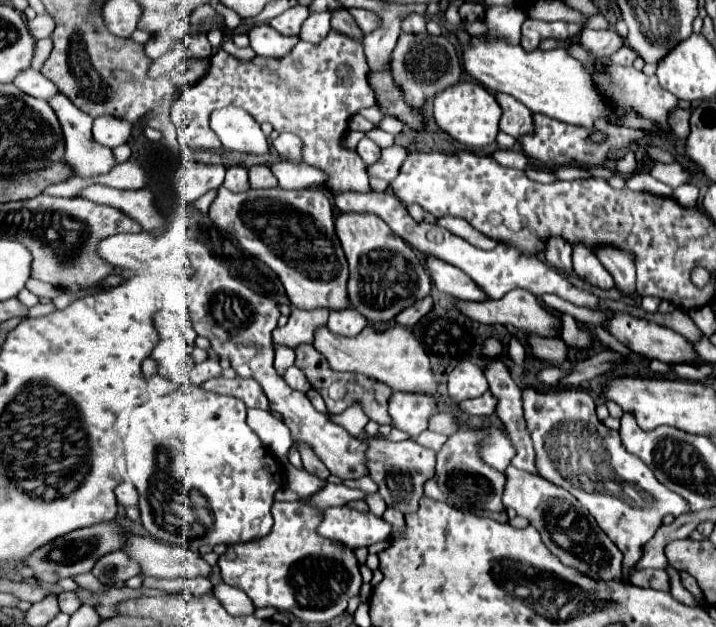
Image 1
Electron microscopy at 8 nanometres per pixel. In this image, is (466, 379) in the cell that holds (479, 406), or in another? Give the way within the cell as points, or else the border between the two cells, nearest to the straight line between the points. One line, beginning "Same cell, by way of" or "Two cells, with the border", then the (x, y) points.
Two cells, with the border (456, 406), (461, 401), (467, 399), (474, 399), (475, 397), (480, 397), (481, 395), (483, 395), (483, 393), (486, 393), (488, 390)

